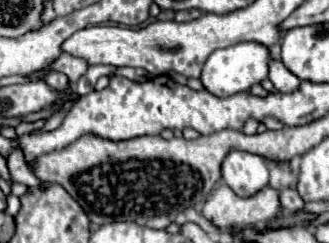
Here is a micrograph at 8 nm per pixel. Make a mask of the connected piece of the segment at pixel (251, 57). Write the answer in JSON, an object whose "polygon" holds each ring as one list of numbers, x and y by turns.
{"polygon":[[238,42,228,48,214,50,208,56,208,60,202,68,202,74,200,74,200,82,210,94,214,94,218,98,228,98,238,92,246,92,252,84,262,82,268,76,268,62,270,62,270,54,268,54,266,46,262,46,258,42]]}

